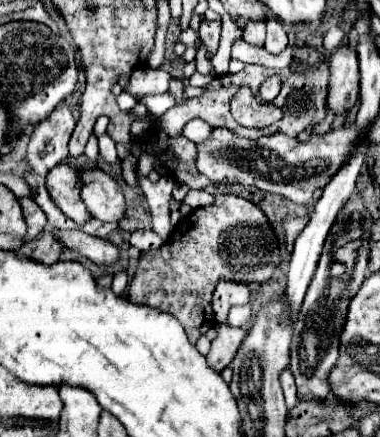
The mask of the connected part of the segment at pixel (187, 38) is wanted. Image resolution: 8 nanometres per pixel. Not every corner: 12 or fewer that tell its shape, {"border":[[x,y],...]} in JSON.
{"border":[[191,27],[179,35],[183,45],[199,47],[199,31]]}

